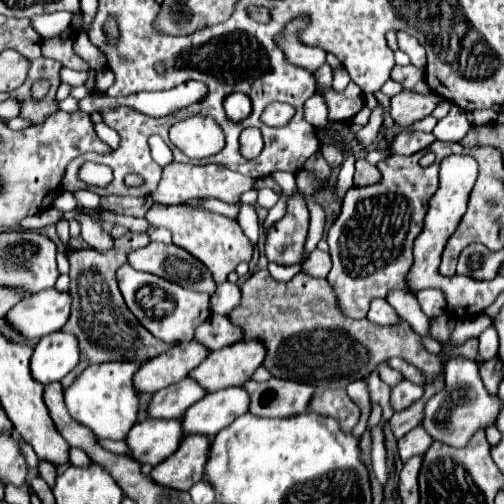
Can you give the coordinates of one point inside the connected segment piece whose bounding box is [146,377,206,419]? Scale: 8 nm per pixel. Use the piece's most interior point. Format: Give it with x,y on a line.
170,403

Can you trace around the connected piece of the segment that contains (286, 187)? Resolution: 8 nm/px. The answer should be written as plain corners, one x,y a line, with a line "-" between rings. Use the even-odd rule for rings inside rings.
274,171
272,175
270,175
280,187
282,187
282,191
284,193
292,193
292,191
296,191
296,177
294,177
294,173
286,173
286,171

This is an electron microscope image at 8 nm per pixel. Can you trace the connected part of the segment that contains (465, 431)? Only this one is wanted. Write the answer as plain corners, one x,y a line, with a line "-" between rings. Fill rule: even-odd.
458,357
446,363
446,387
426,401
422,427
436,441
450,443
452,447
464,447
464,443
468,443
468,439
474,435
478,427
488,427
496,423
500,409
502,401
498,397
488,395
478,375
476,363

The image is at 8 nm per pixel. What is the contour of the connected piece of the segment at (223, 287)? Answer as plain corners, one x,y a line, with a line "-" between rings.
220,283
216,287
216,293
210,297
210,309
218,315
230,315
230,311
240,305
240,287
234,283

